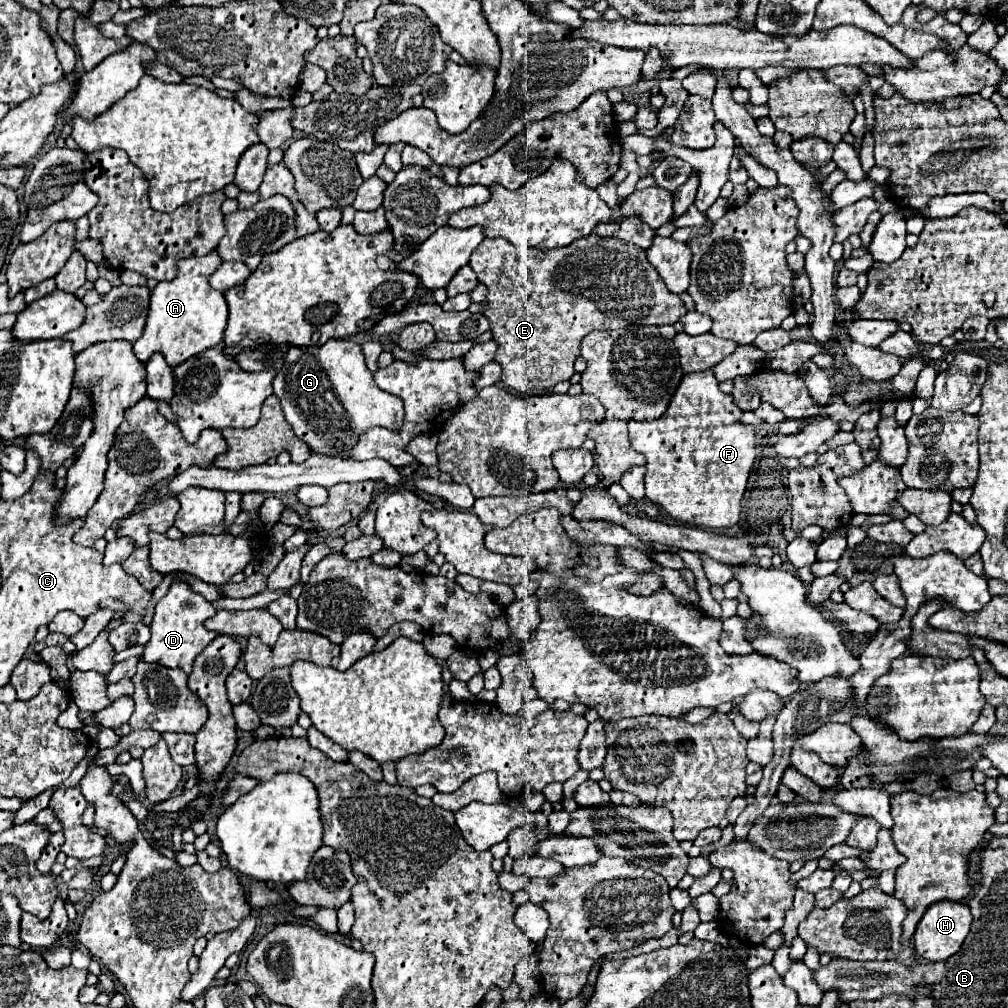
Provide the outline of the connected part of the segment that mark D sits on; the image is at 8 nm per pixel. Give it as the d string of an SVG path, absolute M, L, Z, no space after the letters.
M174 581L170 585L168 593L156 603L156 613L150 623L152 637L144 645L144 661L160 663L166 667L178 667L184 673L190 673L194 659L216 637L216 633L212 633L204 627L204 621L212 615L216 615L216 609L212 607L210 601L206 601L200 593L192 591L186 581Z

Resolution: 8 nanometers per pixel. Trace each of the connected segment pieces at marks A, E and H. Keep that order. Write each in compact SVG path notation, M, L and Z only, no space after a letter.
M216 249L202 257L186 257L176 265L176 277L168 283L158 283L150 293L150 311L144 335L134 343L134 353L140 361L148 361L154 351L160 351L170 367L218 345L224 337L228 305L222 291L208 285L210 275L222 265Z
M596 233L580 239L580 241L574 241L572 245L564 247L564 249L552 249L548 253L540 251L540 249L534 249L528 257L528 261L524 263L524 257L520 253L516 253L516 247L504 239L496 239L496 237L486 237L478 249L472 253L470 257L470 267L474 269L474 273L478 275L478 281L484 283L488 287L488 297L484 303L488 303L488 307L482 311L488 319L490 319L490 329L494 333L494 341L498 343L498 351L496 351L496 357L494 361L498 361L502 365L502 381L516 389L516 391L522 391L522 393L532 393L532 391L550 391L556 383L564 381L564 379L570 379L574 375L574 359L580 355L580 341L594 329L602 329L602 331L612 331L612 329L624 329L628 325L664 325L664 323L670 323L674 325L682 315L686 315L686 307L680 299L680 295L668 291L668 287L664 285L664 281L660 281L660 275L658 273L652 273L654 267L650 265L650 261L646 259L646 251L636 247L636 245L630 245L630 243L624 243L616 237L600 237Z
M938 901L934 903L924 917L920 919L916 933L914 933L914 951L918 957L926 961L946 961L950 955L954 955L960 945L964 943L968 931L972 925L972 915L966 903L956 903L956 901Z

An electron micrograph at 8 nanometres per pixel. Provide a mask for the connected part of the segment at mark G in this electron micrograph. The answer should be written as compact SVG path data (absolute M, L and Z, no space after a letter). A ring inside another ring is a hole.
M332 339L320 347L292 345L272 385L274 395L280 399L284 419L296 437L318 453L328 453L332 447L354 445L358 435L374 425L398 429L404 417L400 397L376 387L366 367L362 347L348 339Z

